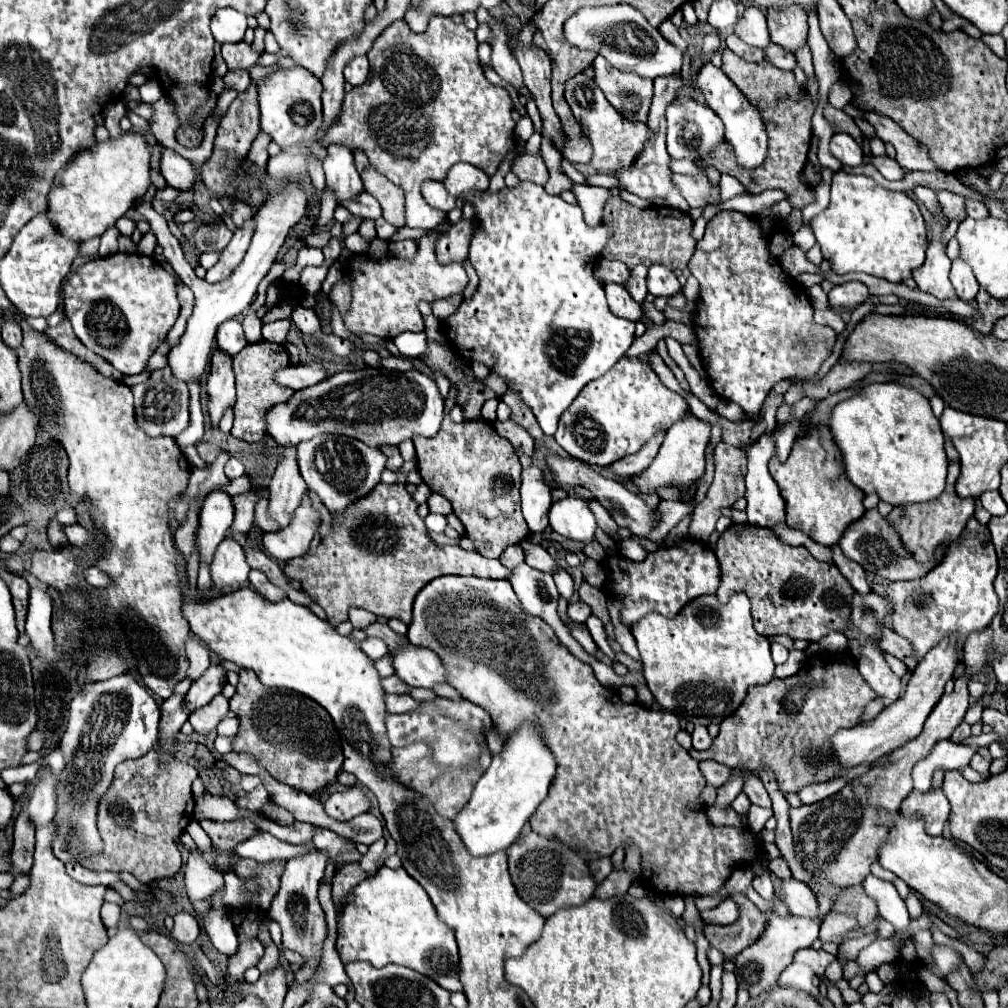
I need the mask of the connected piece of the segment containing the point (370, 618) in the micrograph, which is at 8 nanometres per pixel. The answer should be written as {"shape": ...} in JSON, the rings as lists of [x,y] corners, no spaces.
{"shape":[[[352,608],[348,616],[350,616],[350,622],[354,628],[366,628],[368,624],[372,624],[376,620],[376,616],[372,612],[366,612],[362,608]]]}

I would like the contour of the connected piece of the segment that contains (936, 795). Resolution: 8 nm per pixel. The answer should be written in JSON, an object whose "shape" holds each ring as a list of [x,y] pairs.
{"shape":[[[912,790],[904,798],[900,812],[904,818],[922,818],[926,822],[926,832],[930,832],[930,836],[940,836],[944,824],[948,822],[950,804],[942,790]]]}

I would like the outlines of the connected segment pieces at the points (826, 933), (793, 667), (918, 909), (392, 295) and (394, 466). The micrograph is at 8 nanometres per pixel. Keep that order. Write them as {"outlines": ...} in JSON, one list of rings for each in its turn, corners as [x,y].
{"outlines":[[[[830,912],[824,916],[822,926],[820,926],[820,940],[822,942],[832,942],[834,938],[846,938],[852,936],[856,930],[856,920],[850,914],[836,914]]],[[[790,650],[790,656],[784,664],[776,666],[776,676],[778,678],[786,678],[786,676],[792,676],[796,674],[804,664],[804,652],[802,650]]],[[[914,893],[909,894],[905,899],[905,904],[911,919],[916,919],[923,913],[922,904]]],[[[440,230],[436,234],[424,234],[418,238],[418,254],[410,260],[398,260],[394,256],[386,256],[384,260],[370,260],[366,256],[354,256],[348,262],[348,276],[352,278],[352,308],[344,318],[344,324],[350,332],[360,334],[374,334],[378,338],[392,340],[400,332],[422,332],[424,320],[418,312],[418,302],[426,300],[432,302],[436,298],[446,298],[450,294],[464,292],[468,284],[468,276],[462,264],[448,264],[440,266],[436,262],[435,242],[446,231]]],[[[382,448],[382,454],[386,456],[386,468],[388,470],[394,470],[396,472],[404,464],[398,448]]]]}

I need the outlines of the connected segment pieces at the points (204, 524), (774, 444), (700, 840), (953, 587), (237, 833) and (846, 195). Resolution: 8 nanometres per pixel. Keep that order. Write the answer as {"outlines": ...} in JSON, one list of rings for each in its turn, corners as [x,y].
{"outlines":[[[[214,490],[204,498],[200,510],[200,530],[196,536],[202,562],[212,560],[212,554],[216,546],[224,540],[224,534],[230,528],[232,518],[234,518],[234,504],[226,492]]],[[[792,418],[782,426],[776,426],[774,434],[770,436],[762,436],[756,444],[746,448],[746,456],[748,456],[748,474],[746,474],[746,500],[748,500],[748,522],[754,526],[762,526],[762,528],[772,528],[776,524],[786,524],[786,504],[778,492],[778,484],[774,484],[774,478],[768,472],[768,460],[774,456],[774,452],[778,454],[778,458],[786,460],[790,450],[792,450],[792,442],[796,438],[796,434],[800,432],[800,420]]],[[[440,576],[434,578],[434,582],[428,582],[416,596],[414,600],[414,612],[412,612],[412,622],[408,624],[408,634],[406,638],[416,644],[416,646],[424,646],[430,648],[432,652],[436,652],[446,668],[446,682],[458,690],[458,694],[464,700],[474,702],[476,706],[484,708],[492,722],[494,722],[494,730],[496,734],[502,738],[502,742],[506,744],[520,726],[524,726],[526,722],[534,722],[540,730],[540,736],[544,738],[544,744],[548,746],[548,750],[554,754],[554,760],[558,764],[556,776],[550,784],[550,792],[546,796],[546,800],[536,808],[536,812],[530,816],[530,824],[532,830],[544,838],[558,838],[560,842],[564,842],[566,846],[570,846],[574,852],[578,852],[578,856],[586,862],[592,862],[596,858],[602,856],[612,856],[612,852],[616,848],[628,848],[628,846],[636,846],[640,850],[640,858],[642,858],[642,886],[644,888],[654,888],[656,892],[668,892],[668,894],[700,894],[700,896],[714,896],[724,888],[724,882],[730,878],[730,874],[734,872],[736,866],[740,864],[758,864],[766,852],[762,842],[748,830],[748,828],[734,828],[734,826],[714,826],[708,820],[706,814],[706,806],[698,804],[698,796],[706,786],[706,780],[698,768],[698,762],[694,758],[690,758],[690,754],[676,742],[676,734],[680,730],[680,722],[676,716],[670,716],[672,712],[668,710],[650,710],[644,708],[640,704],[624,704],[618,696],[618,692],[614,688],[604,688],[592,668],[578,660],[574,654],[570,654],[570,650],[566,646],[562,646],[554,634],[554,630],[544,622],[538,620],[536,616],[530,616],[520,600],[516,598],[510,580],[486,580],[486,578],[466,578],[466,576]]],[[[970,518],[962,540],[950,544],[942,562],[938,562],[926,576],[890,584],[888,602],[894,606],[894,632],[906,636],[914,644],[918,658],[922,658],[930,646],[938,644],[950,632],[958,632],[960,642],[964,642],[970,632],[990,626],[994,614],[998,612],[998,596],[992,586],[996,572],[998,558],[990,532],[976,518]]],[[[236,818],[232,822],[202,820],[200,826],[212,840],[212,850],[216,852],[214,868],[220,872],[228,872],[232,868],[234,848],[258,832],[258,826],[250,818]]],[[[844,170],[834,172],[830,206],[812,218],[812,232],[822,248],[822,256],[832,262],[832,270],[836,274],[864,272],[878,278],[886,278],[890,282],[902,282],[910,278],[912,270],[924,262],[926,248],[928,248],[926,222],[920,214],[918,204],[908,194],[886,190],[868,176],[848,174]]]]}

